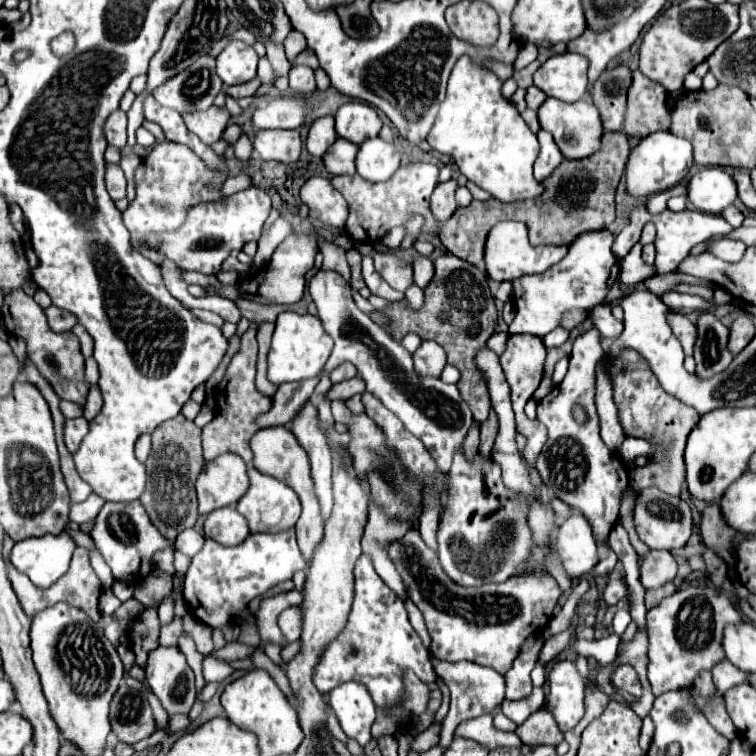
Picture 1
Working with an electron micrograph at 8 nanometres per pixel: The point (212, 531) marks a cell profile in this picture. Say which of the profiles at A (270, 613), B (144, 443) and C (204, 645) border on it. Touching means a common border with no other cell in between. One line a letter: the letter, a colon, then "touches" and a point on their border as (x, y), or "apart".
A: apart
B: apart
C: apart

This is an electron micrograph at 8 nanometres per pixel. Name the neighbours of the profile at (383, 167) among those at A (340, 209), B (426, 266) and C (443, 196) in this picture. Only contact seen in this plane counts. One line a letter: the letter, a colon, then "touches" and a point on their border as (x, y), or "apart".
A: apart
B: apart
C: apart

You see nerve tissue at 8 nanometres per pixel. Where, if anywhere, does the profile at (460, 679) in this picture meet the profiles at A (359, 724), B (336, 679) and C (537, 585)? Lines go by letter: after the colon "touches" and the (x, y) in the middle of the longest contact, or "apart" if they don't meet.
A: apart
B: touches (433, 666)
C: touches (469, 661)

